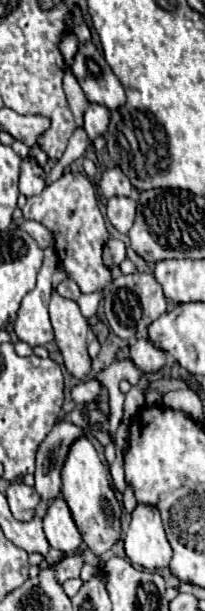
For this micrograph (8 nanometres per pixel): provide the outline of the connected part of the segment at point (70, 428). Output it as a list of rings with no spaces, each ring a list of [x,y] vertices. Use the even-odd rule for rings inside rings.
[[[60,420],[48,432],[46,440],[42,440],[42,444],[38,446],[34,488],[44,502],[50,502],[60,496],[60,470],[66,462],[66,452],[70,450],[70,444],[74,444],[78,436],[90,438],[92,430],[84,430],[68,420]]]

